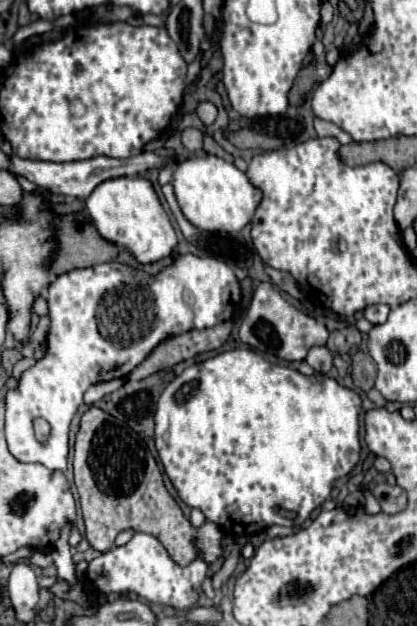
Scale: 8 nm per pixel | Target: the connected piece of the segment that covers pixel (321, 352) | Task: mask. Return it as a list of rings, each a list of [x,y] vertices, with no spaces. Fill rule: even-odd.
[[[313,346],[309,352],[307,352],[307,358],[305,362],[315,370],[315,372],[321,372],[321,374],[327,374],[333,366],[333,356],[331,352],[325,348],[325,346]]]

